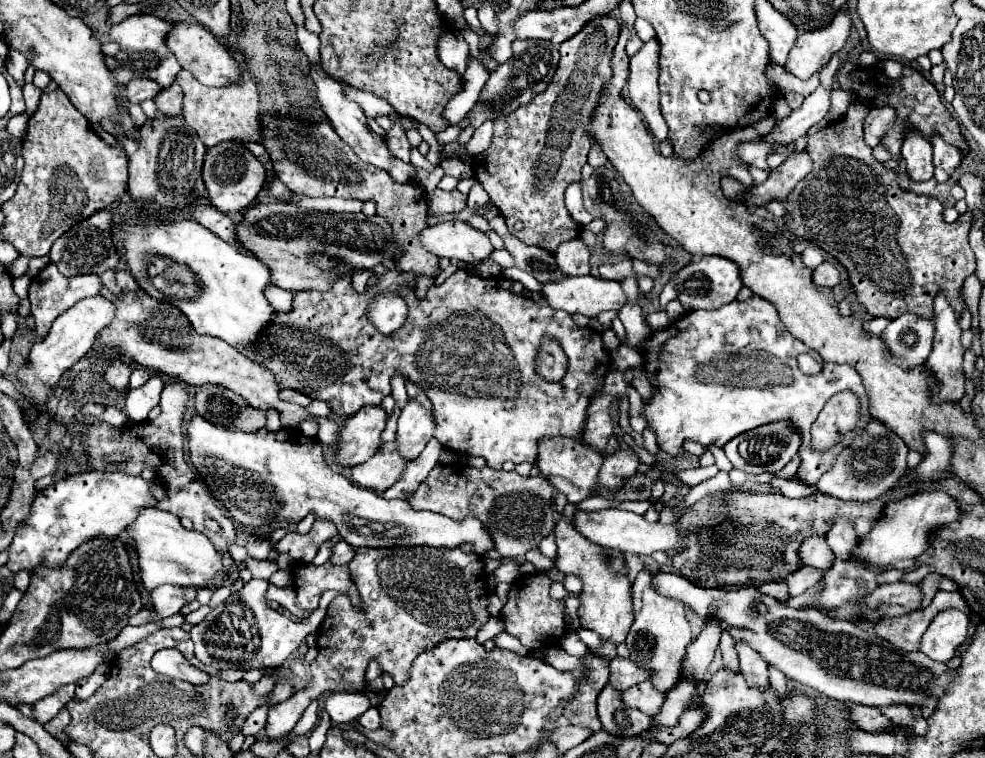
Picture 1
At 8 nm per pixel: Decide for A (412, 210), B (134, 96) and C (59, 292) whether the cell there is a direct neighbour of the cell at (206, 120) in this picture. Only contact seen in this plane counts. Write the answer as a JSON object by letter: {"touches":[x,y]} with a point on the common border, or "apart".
{"A":{"touches":[261,129]},"B":"apart","C":"apart"}

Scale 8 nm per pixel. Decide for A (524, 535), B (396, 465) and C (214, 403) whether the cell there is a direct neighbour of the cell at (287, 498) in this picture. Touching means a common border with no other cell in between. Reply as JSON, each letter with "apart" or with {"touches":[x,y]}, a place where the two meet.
{"A":{"touches":[455,519]},"B":{"touches":[364,487]},"C":{"touches":[228,429]}}

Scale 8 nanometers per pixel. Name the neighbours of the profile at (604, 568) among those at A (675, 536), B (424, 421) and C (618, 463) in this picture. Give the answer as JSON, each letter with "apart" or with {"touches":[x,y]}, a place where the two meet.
{"A":{"touches":[587,537]},"B":"apart","C":"apart"}

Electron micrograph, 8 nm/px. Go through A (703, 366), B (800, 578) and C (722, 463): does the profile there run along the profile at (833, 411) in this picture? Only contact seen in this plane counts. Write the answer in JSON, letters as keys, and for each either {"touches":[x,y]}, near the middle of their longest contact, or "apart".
{"A":{"touches":[822,409]},"B":"apart","C":"apart"}

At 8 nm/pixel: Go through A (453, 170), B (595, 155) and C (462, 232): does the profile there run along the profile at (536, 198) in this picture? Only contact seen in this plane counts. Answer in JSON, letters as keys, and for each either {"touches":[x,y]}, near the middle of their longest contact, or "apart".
{"A":{"touches":[472,169]},"B":{"touches":[588,151]},"C":"apart"}

